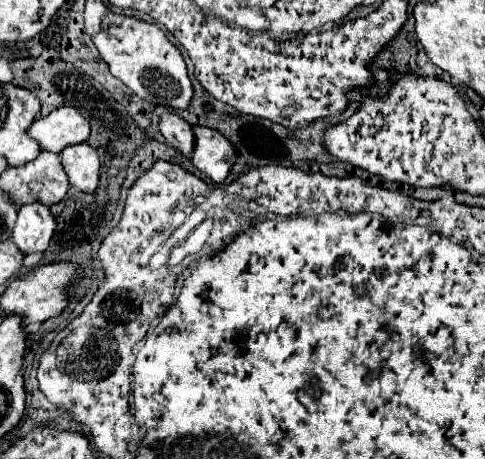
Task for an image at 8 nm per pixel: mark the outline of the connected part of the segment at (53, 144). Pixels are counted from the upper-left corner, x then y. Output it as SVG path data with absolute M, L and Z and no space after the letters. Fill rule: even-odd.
M59 107L47 117L37 117L27 133L51 153L61 153L67 145L83 143L89 137L89 121L75 107Z

